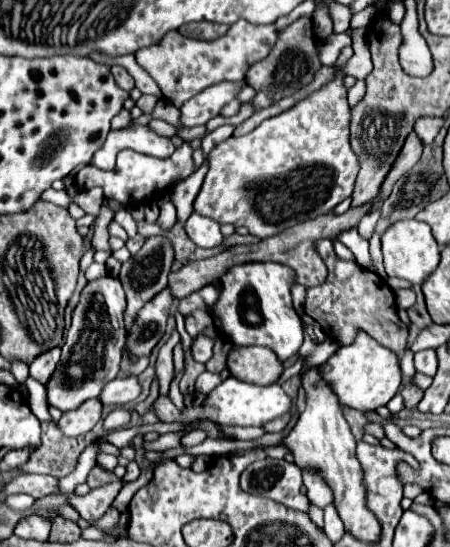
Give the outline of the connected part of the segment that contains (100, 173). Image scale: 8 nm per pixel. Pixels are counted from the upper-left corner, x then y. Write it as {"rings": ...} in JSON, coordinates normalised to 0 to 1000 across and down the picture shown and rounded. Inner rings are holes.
{"rings":[[[407,260],[380,289],[340,289],[327,282],[309,282],[300,274],[269,274],[260,282],[260,303],[251,311],[220,311],[211,303],[193,303],[171,314],[167,322],[167,340],[176,351],[202,347],[211,340],[224,340],[233,358],[260,366],[273,377],[313,377],[336,369],[344,358],[376,351],[393,333],[411,329],[433,314],[429,300],[429,271],[420,260]]]}

